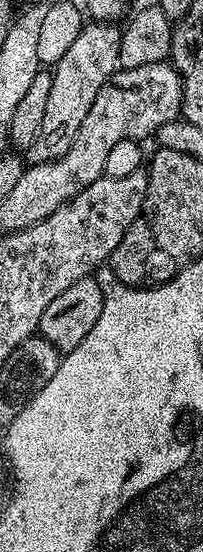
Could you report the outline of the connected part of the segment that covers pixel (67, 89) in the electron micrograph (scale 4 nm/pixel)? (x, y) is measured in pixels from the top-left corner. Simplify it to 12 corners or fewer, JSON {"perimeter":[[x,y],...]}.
{"perimeter":[[86,22],[52,68],[30,164],[62,158],[119,70],[122,28]]}

